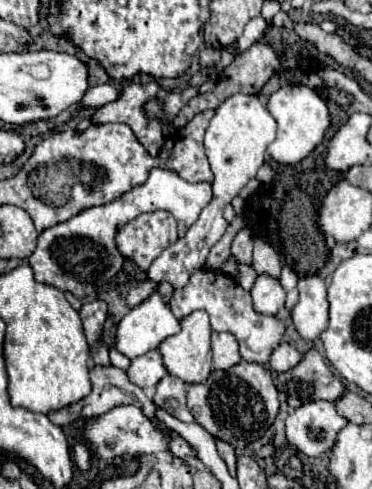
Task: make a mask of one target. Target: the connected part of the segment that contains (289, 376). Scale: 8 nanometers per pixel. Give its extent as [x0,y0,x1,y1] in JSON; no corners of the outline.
[276,350,346,410]

